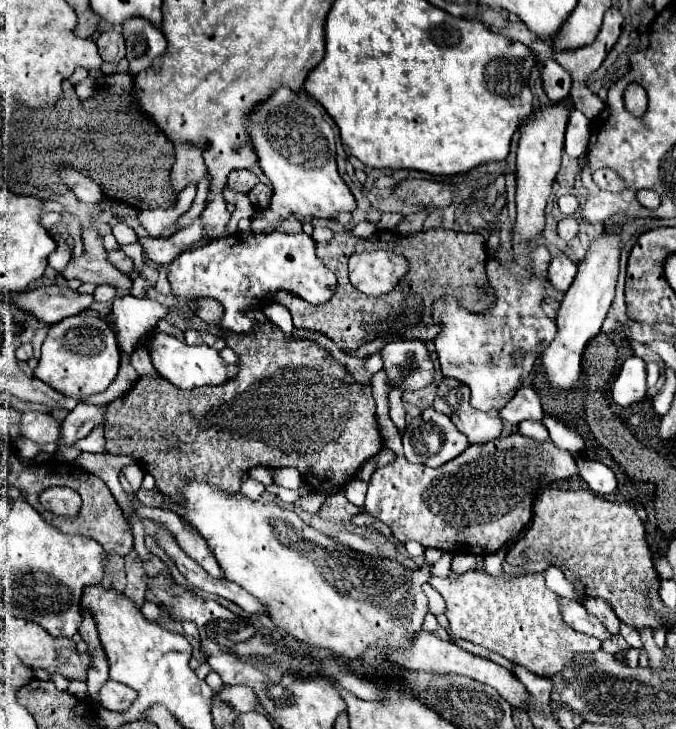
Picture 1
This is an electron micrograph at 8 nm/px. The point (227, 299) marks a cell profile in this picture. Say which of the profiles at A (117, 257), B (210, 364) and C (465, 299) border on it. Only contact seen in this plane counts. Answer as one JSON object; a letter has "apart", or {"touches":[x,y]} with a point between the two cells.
{"A":"apart","B":"apart","C":{"touches":[302,298]}}

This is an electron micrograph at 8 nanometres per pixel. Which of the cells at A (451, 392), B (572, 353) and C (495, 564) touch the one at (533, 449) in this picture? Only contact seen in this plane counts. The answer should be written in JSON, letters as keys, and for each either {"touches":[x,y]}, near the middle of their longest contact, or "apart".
{"A":{"touches":[486,442]},"B":"apart","C":{"touches":[494,552]}}

